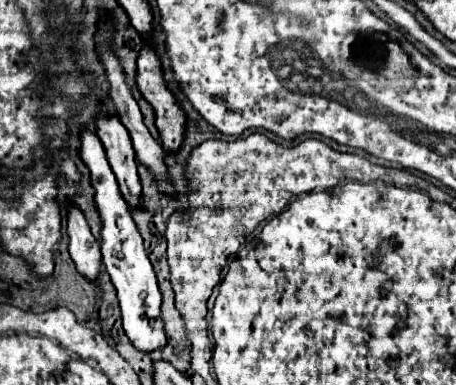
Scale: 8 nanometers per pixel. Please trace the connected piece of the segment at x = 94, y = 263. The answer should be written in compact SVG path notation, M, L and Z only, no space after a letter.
M70 208L68 212L68 236L70 256L76 264L76 270L92 284L98 284L98 274L102 270L100 244L96 244L96 238L92 236L90 226L78 208Z

